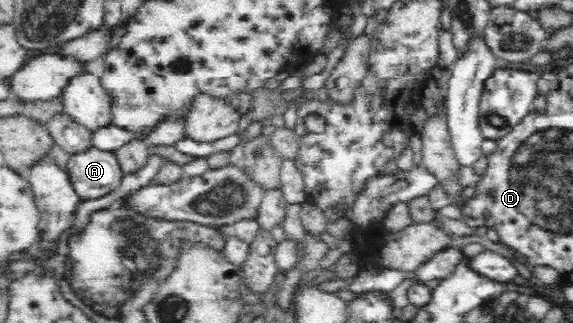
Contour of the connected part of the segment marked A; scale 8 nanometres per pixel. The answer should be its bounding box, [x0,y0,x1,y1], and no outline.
[66,148,124,199]

